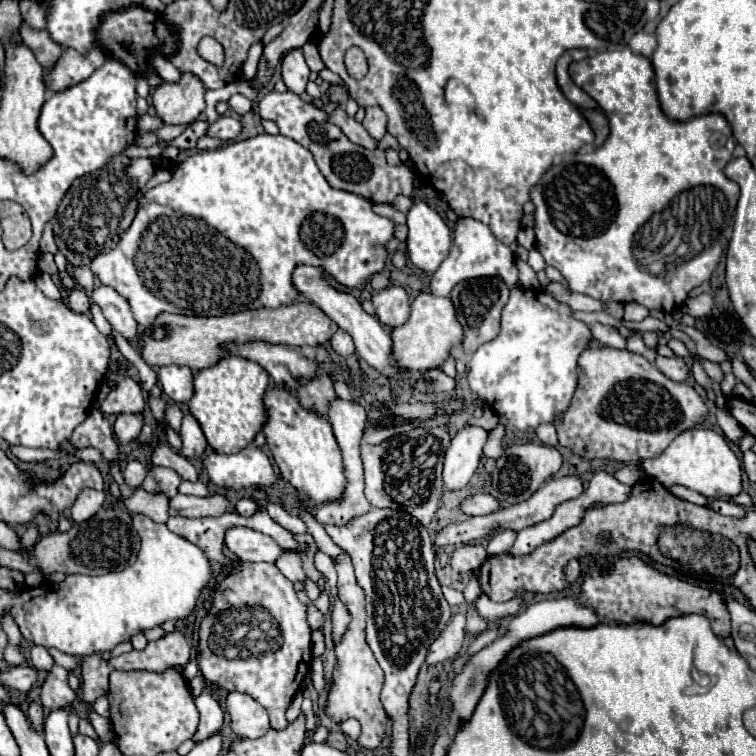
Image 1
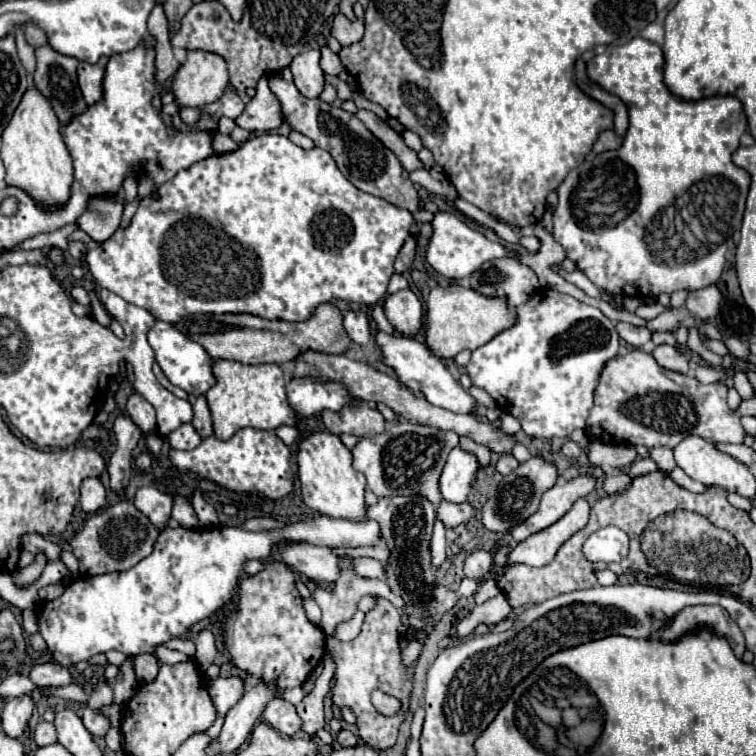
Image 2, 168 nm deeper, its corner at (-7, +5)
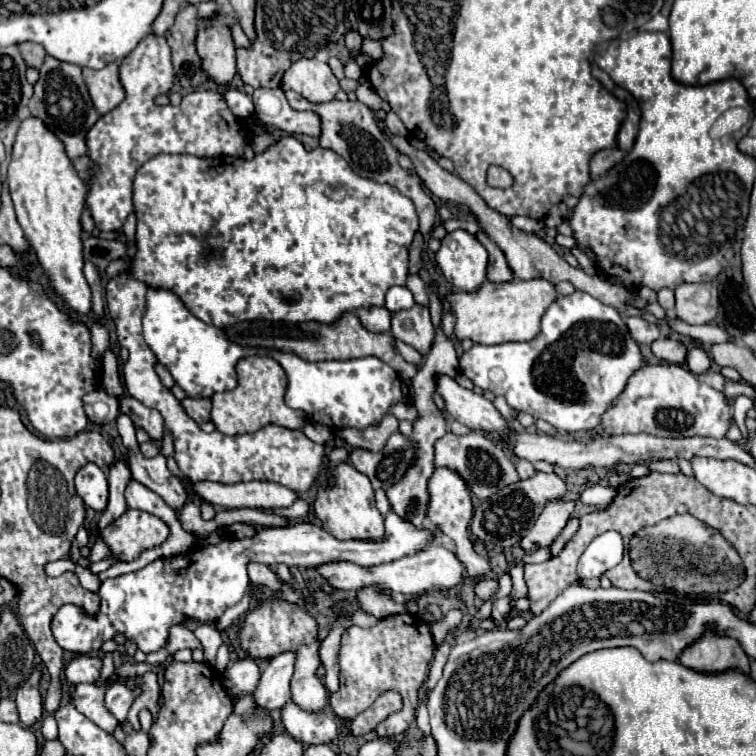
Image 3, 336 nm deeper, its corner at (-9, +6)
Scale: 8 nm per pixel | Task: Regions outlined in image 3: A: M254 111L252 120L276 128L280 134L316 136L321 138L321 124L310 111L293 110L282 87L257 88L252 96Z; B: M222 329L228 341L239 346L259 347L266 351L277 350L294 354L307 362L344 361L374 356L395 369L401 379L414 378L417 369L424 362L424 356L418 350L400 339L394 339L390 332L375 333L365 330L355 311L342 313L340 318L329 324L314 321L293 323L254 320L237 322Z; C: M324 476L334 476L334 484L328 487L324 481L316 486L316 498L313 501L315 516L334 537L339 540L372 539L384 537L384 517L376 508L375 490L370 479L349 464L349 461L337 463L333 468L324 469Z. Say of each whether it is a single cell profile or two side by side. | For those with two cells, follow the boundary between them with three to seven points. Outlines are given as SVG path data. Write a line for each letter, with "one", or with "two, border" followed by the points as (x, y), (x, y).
A: one
B: two, border (395, 339), (394, 347), (397, 351), (408, 362), (418, 367)
C: one

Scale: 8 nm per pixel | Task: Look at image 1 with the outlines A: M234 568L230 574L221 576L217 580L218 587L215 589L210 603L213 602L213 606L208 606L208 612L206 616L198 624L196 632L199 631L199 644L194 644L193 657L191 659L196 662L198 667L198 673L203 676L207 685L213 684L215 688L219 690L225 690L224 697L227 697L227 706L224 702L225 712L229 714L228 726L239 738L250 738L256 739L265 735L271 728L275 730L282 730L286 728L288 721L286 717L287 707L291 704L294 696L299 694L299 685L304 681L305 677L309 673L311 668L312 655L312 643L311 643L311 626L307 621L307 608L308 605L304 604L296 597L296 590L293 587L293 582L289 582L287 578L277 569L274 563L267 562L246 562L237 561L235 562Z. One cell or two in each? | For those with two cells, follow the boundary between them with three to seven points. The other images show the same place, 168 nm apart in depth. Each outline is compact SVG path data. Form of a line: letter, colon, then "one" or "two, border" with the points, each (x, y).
A: two, border (225, 694), (230, 691), (240, 691), (250, 695), (267, 712), (269, 724), (272, 727)

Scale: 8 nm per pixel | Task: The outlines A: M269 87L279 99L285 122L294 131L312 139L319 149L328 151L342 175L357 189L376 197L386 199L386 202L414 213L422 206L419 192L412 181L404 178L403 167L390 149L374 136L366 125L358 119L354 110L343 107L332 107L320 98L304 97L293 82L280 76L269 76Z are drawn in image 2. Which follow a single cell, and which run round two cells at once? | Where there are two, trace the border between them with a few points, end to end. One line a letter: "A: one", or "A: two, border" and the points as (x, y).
A: one

